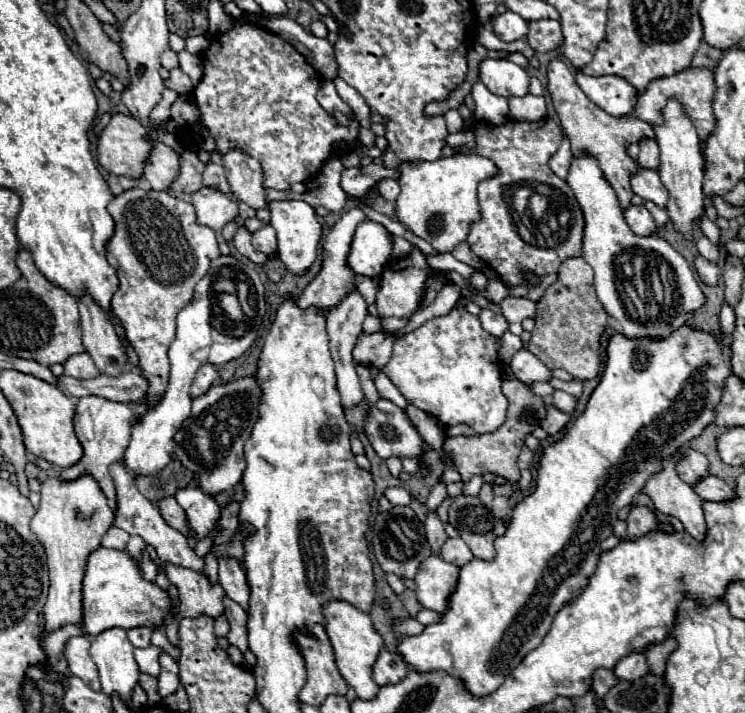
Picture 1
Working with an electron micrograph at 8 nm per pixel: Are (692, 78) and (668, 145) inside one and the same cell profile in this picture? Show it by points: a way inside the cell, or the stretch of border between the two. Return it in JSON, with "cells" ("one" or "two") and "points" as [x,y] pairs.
{"cells":"two","points":[[652,124],[662,123],[660,110],[665,106],[669,97],[675,97],[675,99],[678,99],[683,104],[687,115],[695,124],[700,140]]}

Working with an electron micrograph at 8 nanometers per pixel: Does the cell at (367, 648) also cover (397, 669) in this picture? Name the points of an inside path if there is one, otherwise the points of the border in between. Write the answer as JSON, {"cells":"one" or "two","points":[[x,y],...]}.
{"cells":"two","points":[[380,686],[373,681],[372,668],[382,648],[385,647]]}

